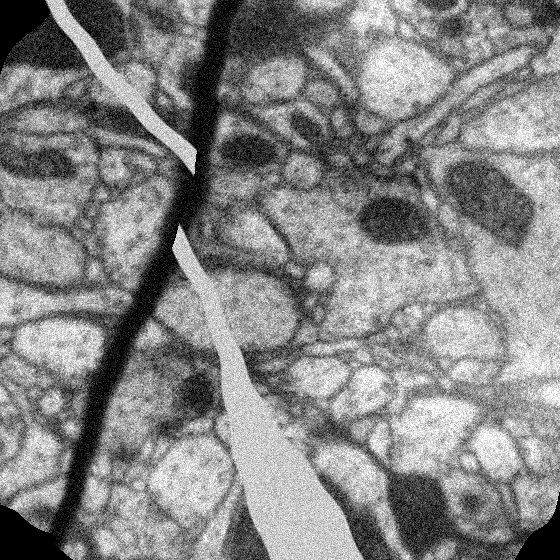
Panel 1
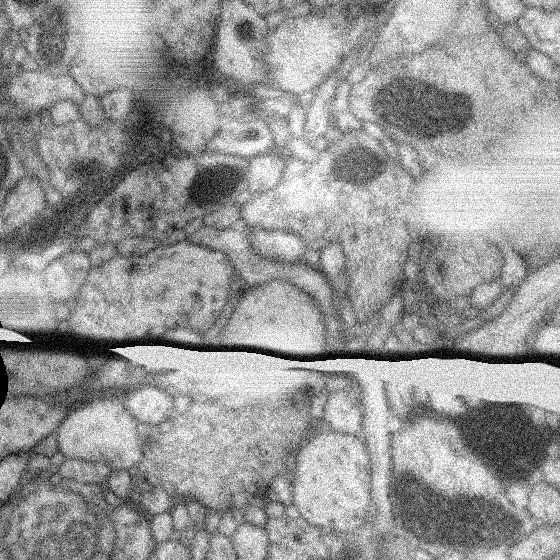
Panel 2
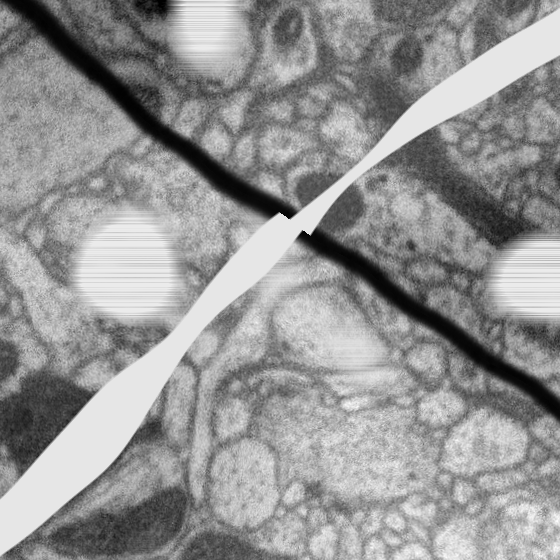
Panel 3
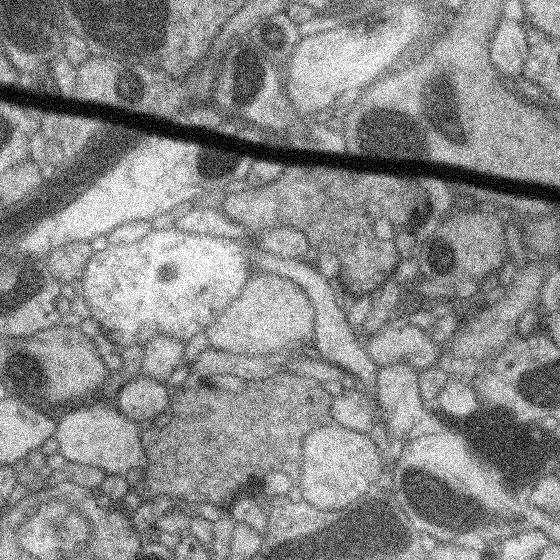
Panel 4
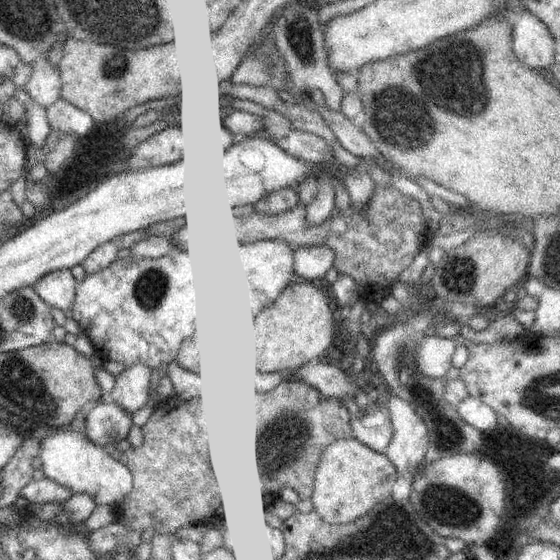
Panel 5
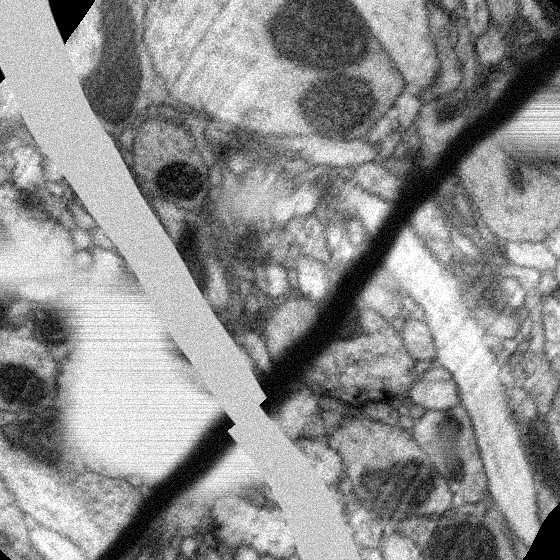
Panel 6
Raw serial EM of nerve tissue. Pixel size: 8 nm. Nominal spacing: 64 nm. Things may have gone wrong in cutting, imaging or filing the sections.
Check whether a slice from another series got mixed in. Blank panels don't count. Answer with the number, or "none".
none

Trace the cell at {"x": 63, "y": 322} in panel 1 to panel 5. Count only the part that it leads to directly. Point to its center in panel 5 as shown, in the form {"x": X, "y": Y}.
{"x": 70, "y": 458}

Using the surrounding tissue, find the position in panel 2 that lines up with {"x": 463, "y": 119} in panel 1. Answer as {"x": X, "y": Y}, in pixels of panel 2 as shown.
{"x": 366, "y": 55}

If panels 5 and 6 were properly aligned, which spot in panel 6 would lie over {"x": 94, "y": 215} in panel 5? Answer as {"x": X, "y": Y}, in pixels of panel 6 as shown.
{"x": 448, "y": 306}

